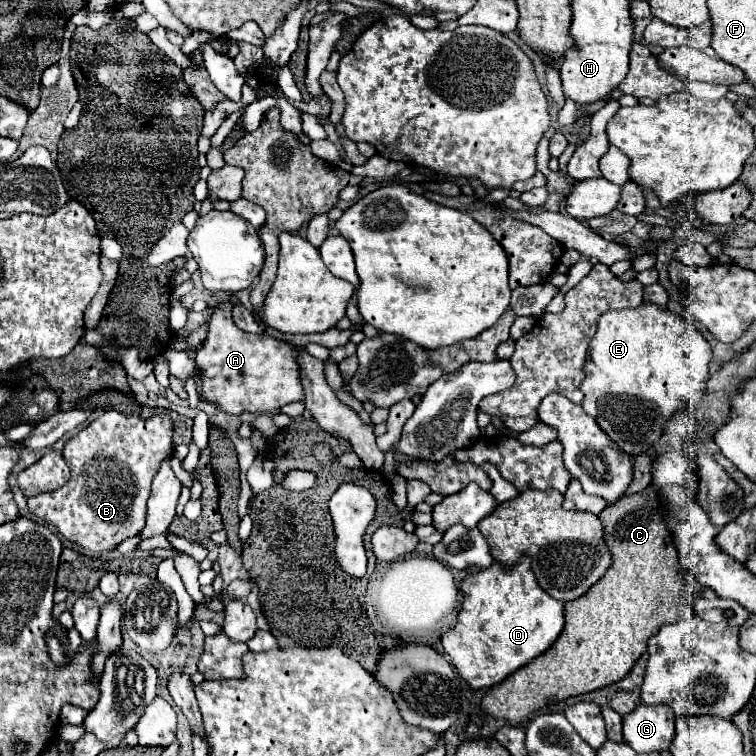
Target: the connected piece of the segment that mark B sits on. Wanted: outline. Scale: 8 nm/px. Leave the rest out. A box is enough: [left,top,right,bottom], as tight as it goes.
[27,410,175,552]

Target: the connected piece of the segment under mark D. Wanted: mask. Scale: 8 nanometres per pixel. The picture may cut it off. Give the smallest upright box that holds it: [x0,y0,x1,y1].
[441,558,563,690]

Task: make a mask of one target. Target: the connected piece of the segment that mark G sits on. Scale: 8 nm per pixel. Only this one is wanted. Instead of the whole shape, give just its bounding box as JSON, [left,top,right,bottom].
[623,704,675,752]

